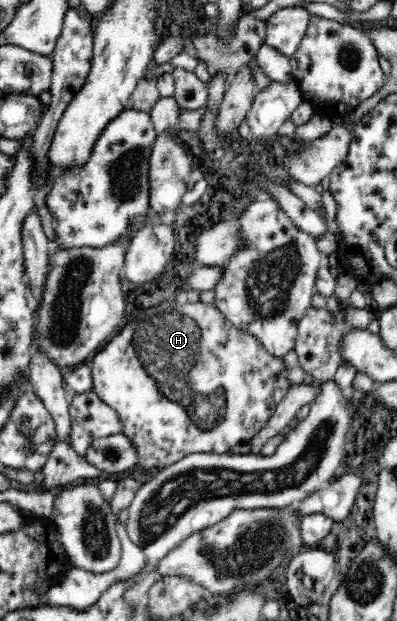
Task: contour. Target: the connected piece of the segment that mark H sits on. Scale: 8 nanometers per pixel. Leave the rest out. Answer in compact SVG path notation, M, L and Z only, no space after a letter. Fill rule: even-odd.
M176 301L162 302L162 304L154 306L154 308L144 310L140 316L144 316L144 320L140 320L140 328L138 328L136 322L128 324L117 339L112 338L95 353L89 359L89 363L94 377L93 391L100 398L100 401L104 402L116 413L121 424L119 433L134 445L136 451L135 464L144 470L146 468L163 469L190 453L228 453L230 448L234 448L236 444L249 443L266 426L278 404L286 396L286 390L292 388L292 384L288 383L286 379L286 372L282 367L282 358L270 356L254 337L235 328L232 323L222 316L222 312L214 308L213 304L202 304L200 301L194 302L194 304L190 304L190 302L178 304Z

